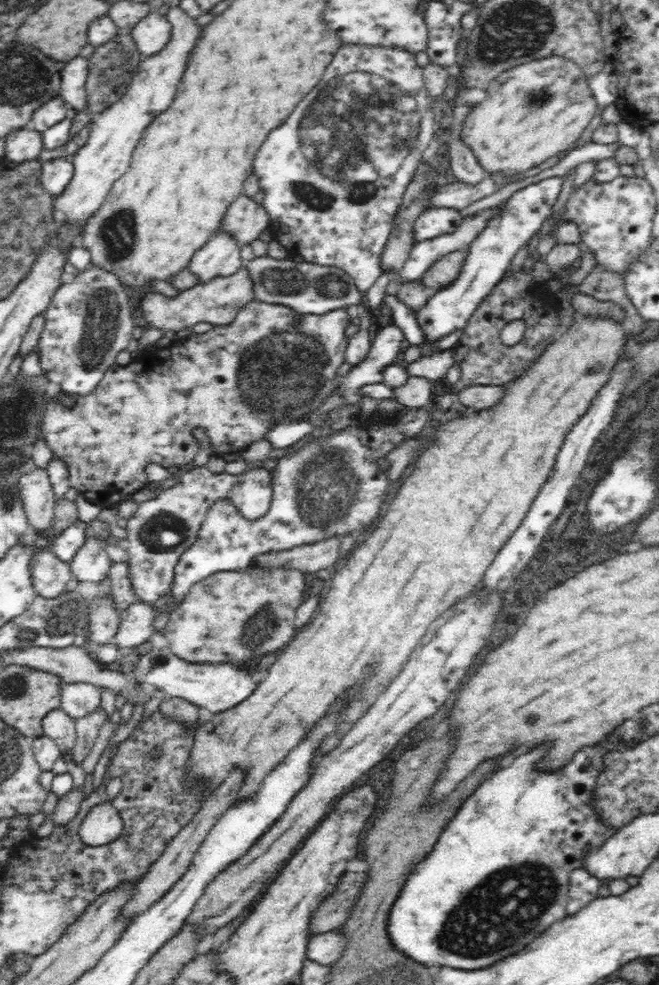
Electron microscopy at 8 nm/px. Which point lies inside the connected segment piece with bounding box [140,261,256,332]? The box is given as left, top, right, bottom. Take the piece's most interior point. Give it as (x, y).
(217, 300)

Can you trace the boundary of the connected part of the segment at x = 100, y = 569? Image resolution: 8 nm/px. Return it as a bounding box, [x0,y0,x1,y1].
[69,531,127,583]

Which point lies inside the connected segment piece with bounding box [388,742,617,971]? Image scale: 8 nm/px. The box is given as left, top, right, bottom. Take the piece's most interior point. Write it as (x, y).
(498, 876)

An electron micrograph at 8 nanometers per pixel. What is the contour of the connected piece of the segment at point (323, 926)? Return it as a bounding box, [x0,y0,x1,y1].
[310,871,369,935]

